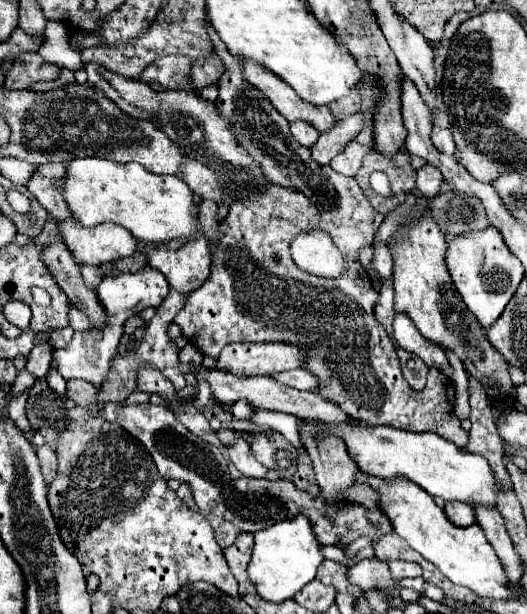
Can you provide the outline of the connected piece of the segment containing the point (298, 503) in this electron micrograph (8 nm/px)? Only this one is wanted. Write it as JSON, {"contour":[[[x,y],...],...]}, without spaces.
{"contour":[[[106,403],[104,419],[120,423],[130,435],[134,435],[152,455],[160,475],[164,479],[182,479],[192,485],[194,503],[200,511],[208,515],[218,515],[232,521],[234,527],[246,533],[260,531],[264,527],[272,527],[278,521],[292,519],[296,515],[304,515],[310,519],[316,537],[322,545],[346,547],[358,537],[370,537],[370,541],[378,541],[384,535],[392,533],[392,523],[380,509],[368,509],[360,503],[334,499],[332,503],[322,495],[310,495],[308,491],[298,489],[290,479],[250,479],[240,477],[232,479],[226,471],[226,455],[222,449],[202,441],[192,435],[182,423],[176,421],[168,407],[154,407],[150,403],[144,405],[126,405],[126,403]]]}

